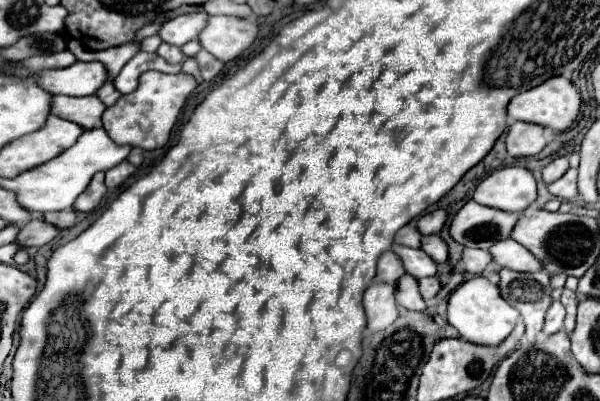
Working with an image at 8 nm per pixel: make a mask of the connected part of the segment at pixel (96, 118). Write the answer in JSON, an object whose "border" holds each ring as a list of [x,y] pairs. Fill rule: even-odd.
{"border":[[[52,96],[52,114],[64,120],[76,122],[84,130],[100,128],[102,126],[102,112],[104,104],[96,96],[72,98],[72,96]]]}

